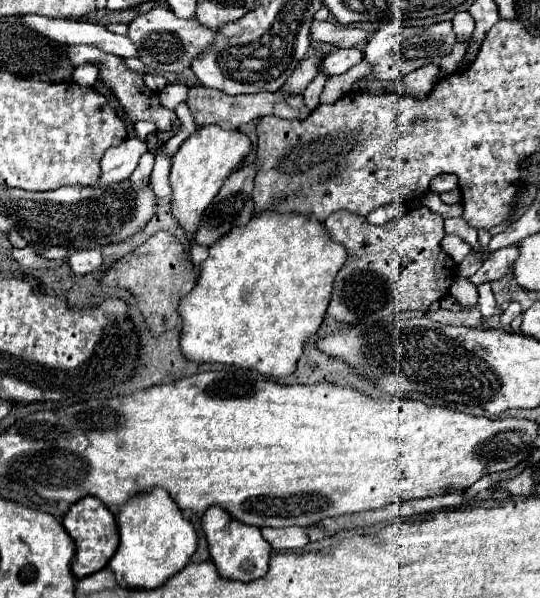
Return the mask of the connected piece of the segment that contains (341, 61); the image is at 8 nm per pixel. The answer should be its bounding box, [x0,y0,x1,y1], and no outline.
[319,47,361,75]

